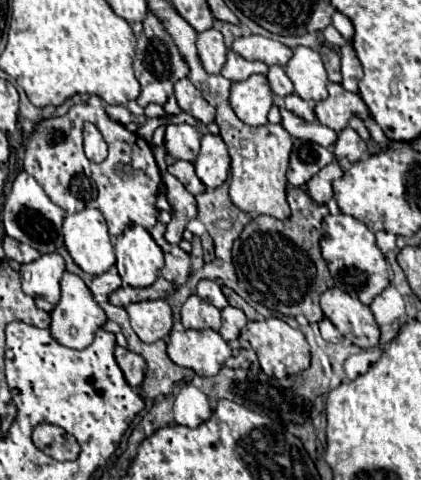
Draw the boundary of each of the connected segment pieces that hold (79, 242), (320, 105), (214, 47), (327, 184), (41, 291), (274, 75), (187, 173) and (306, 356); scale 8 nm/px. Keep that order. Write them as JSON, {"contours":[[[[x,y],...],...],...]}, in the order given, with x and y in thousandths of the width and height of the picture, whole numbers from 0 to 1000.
{"contours":[[[[204,431],[157,448],[147,492],[166,535],[195,565],[238,573],[276,548],[252,460],[233,435]]],[[[779,173],[779,202],[770,210],[755,210],[746,231],[765,260],[803,277],[827,260],[831,244],[841,240],[855,248],[879,244],[879,231],[860,210],[860,202],[850,194],[822,190],[808,173]]],[[[494,60],[494,65],[475,69],[466,98],[470,98],[470,115],[485,131],[485,144],[494,152],[523,152],[537,131],[537,110],[542,110],[527,69],[513,60]]],[[[789,335],[784,344],[774,344],[770,352],[760,352],[732,381],[732,406],[751,419],[751,423],[779,423],[789,415],[789,377],[812,369],[812,352],[798,335]]],[[[114,527],[52,552],[52,606],[71,619],[105,619],[114,631],[133,635],[143,623],[143,581],[152,560],[152,540],[138,527]]],[[[641,135],[637,169],[641,169],[651,198],[660,198],[660,202],[679,202],[679,198],[698,194],[698,177],[684,165],[684,156],[675,152],[675,140],[665,140],[665,135]]],[[[418,335],[413,344],[399,348],[399,356],[428,373],[428,381],[456,402],[456,406],[475,406],[489,385],[470,373],[470,365],[461,360],[461,344],[451,335]]],[[[641,660],[641,665],[622,665],[622,669],[594,669],[584,677],[584,706],[594,710],[599,727],[608,731],[622,773],[641,785],[675,790],[684,781],[708,781],[736,765],[736,723],[727,715],[727,702],[717,698],[713,685],[694,685],[670,665]]]]}

